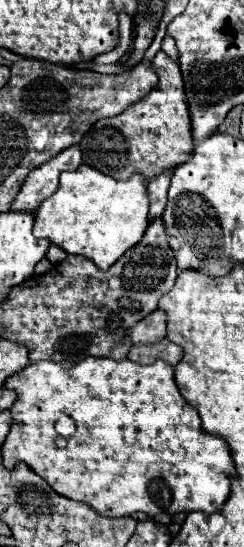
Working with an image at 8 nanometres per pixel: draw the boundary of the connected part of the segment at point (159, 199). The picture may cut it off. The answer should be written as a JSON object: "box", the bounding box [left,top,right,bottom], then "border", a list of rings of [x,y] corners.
{"box":[148,170,172,220],"border":[[[166,170],[162,174],[158,174],[156,178],[152,178],[148,182],[148,194],[150,194],[150,220],[154,216],[162,216],[164,208],[166,208],[166,192],[170,186],[170,174],[172,170]]]}

